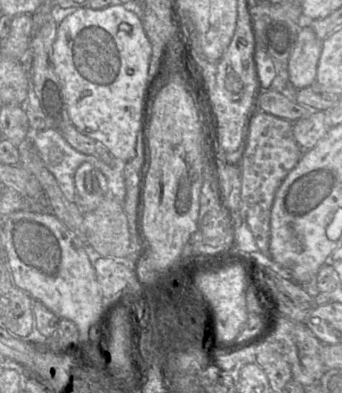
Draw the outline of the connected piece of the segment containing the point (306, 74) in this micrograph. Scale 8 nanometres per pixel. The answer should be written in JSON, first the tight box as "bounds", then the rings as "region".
{"bounds":[288,23,322,90],"region":[[[308,23],[301,24],[288,62],[289,86],[292,90],[300,90],[315,83],[322,42]]]}

